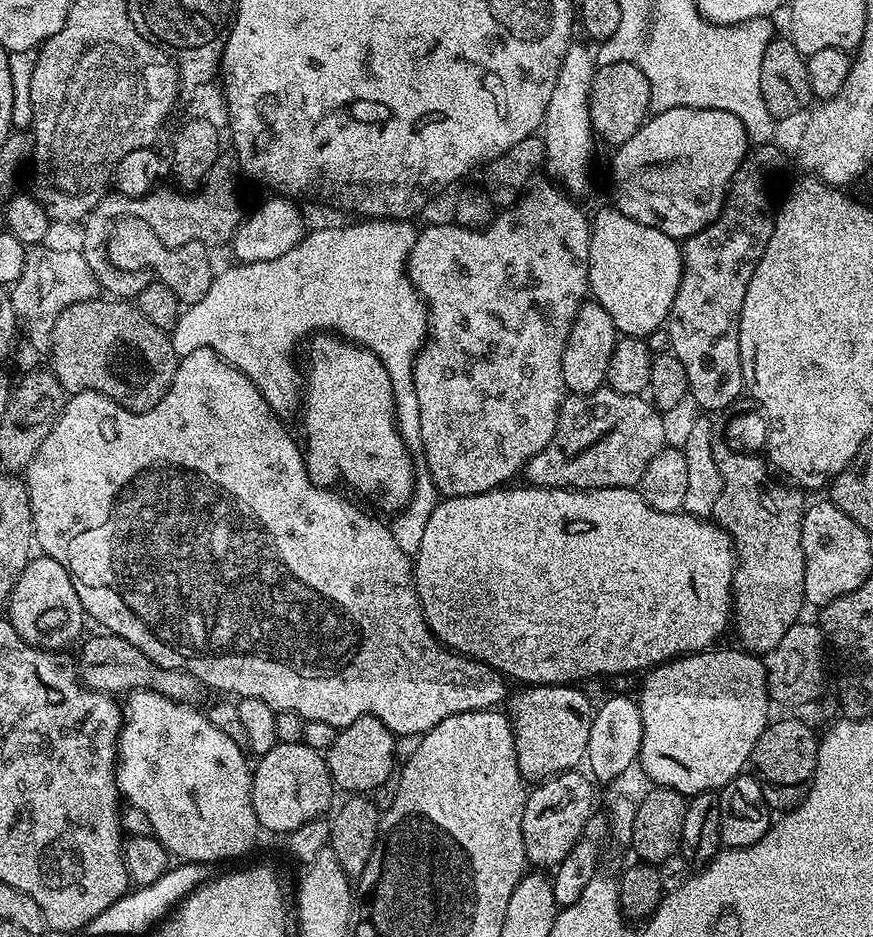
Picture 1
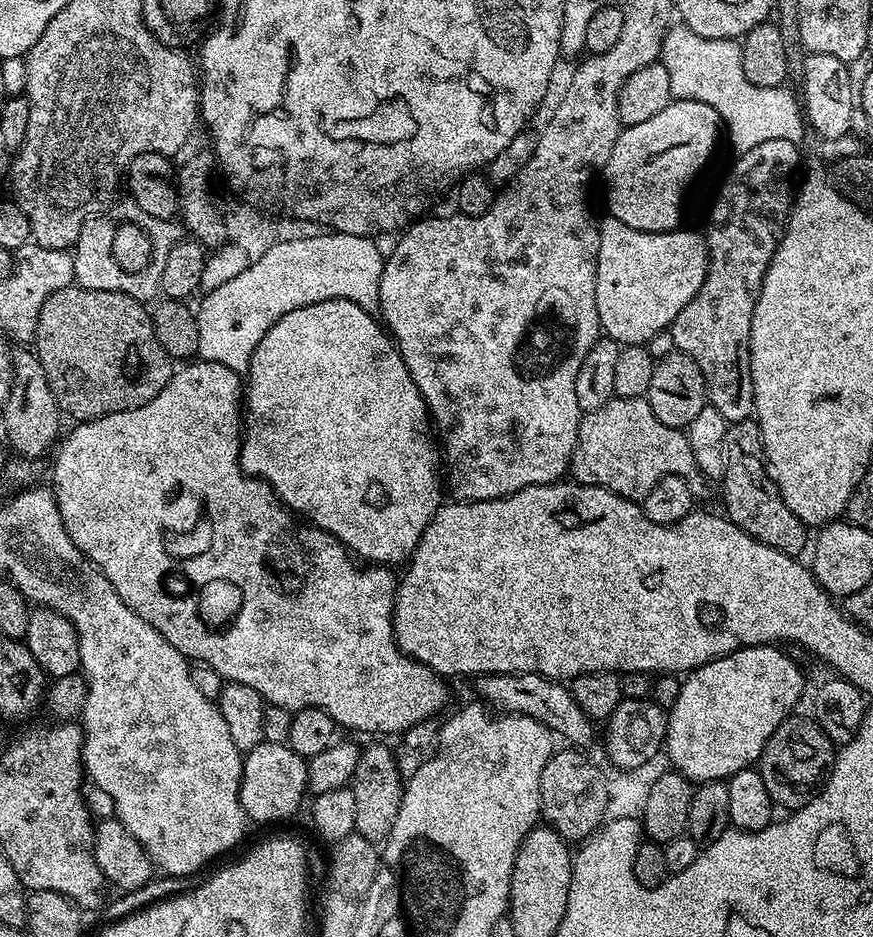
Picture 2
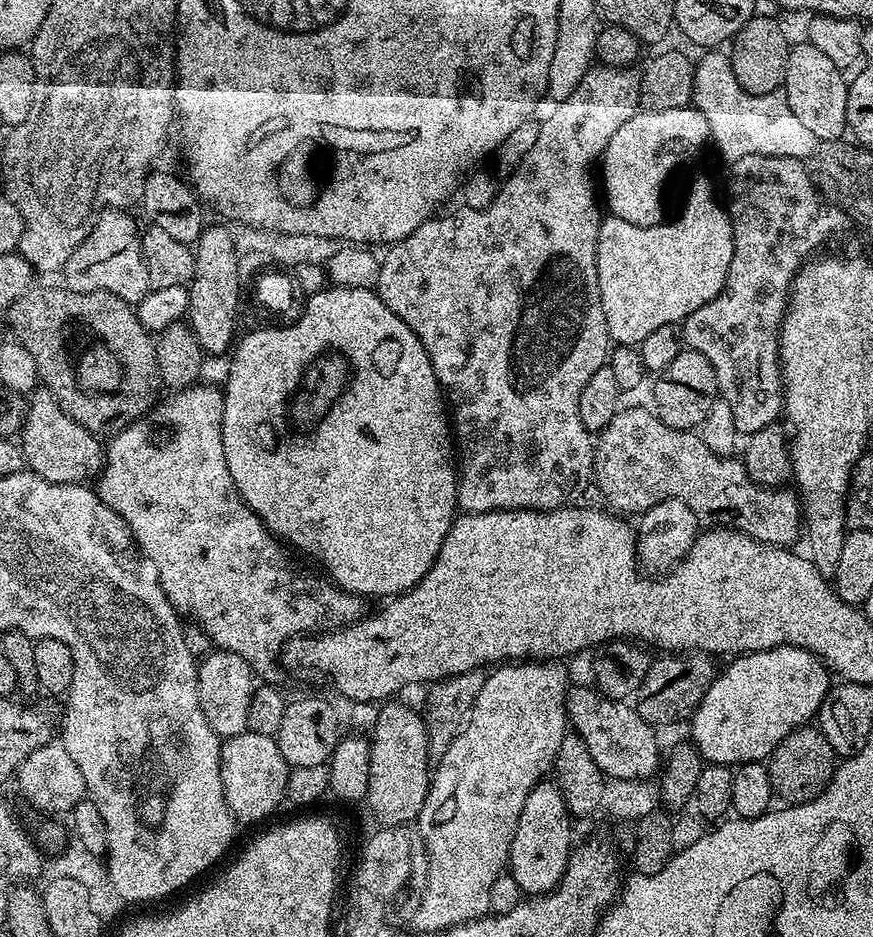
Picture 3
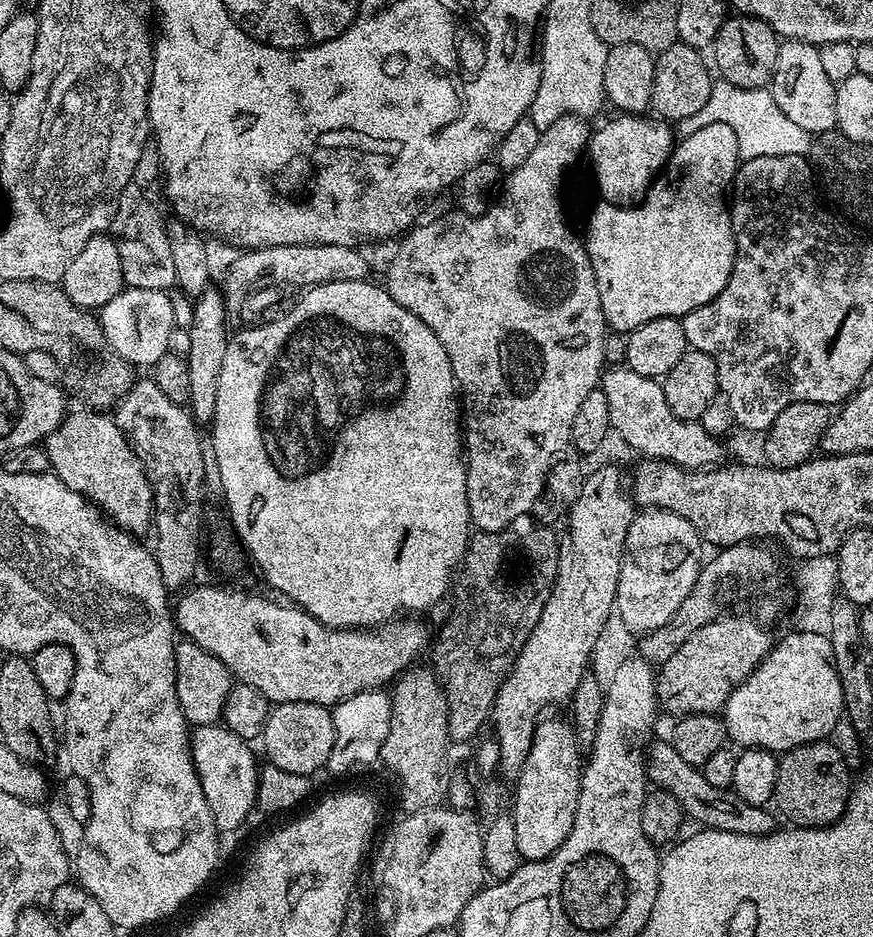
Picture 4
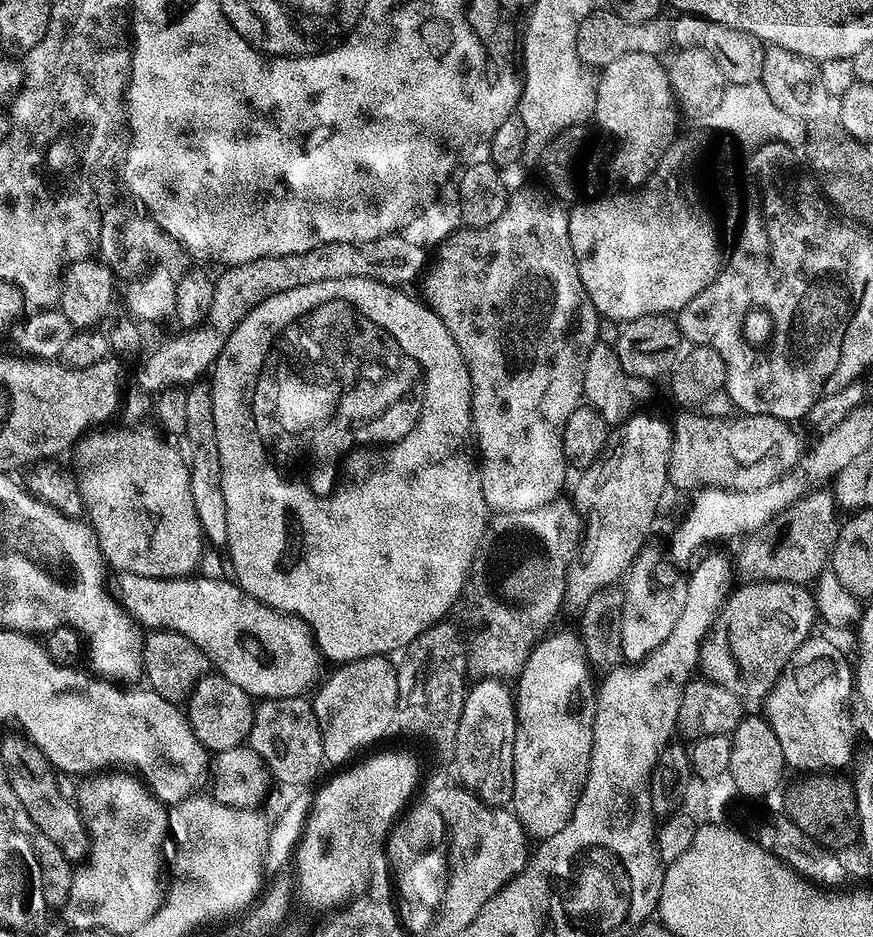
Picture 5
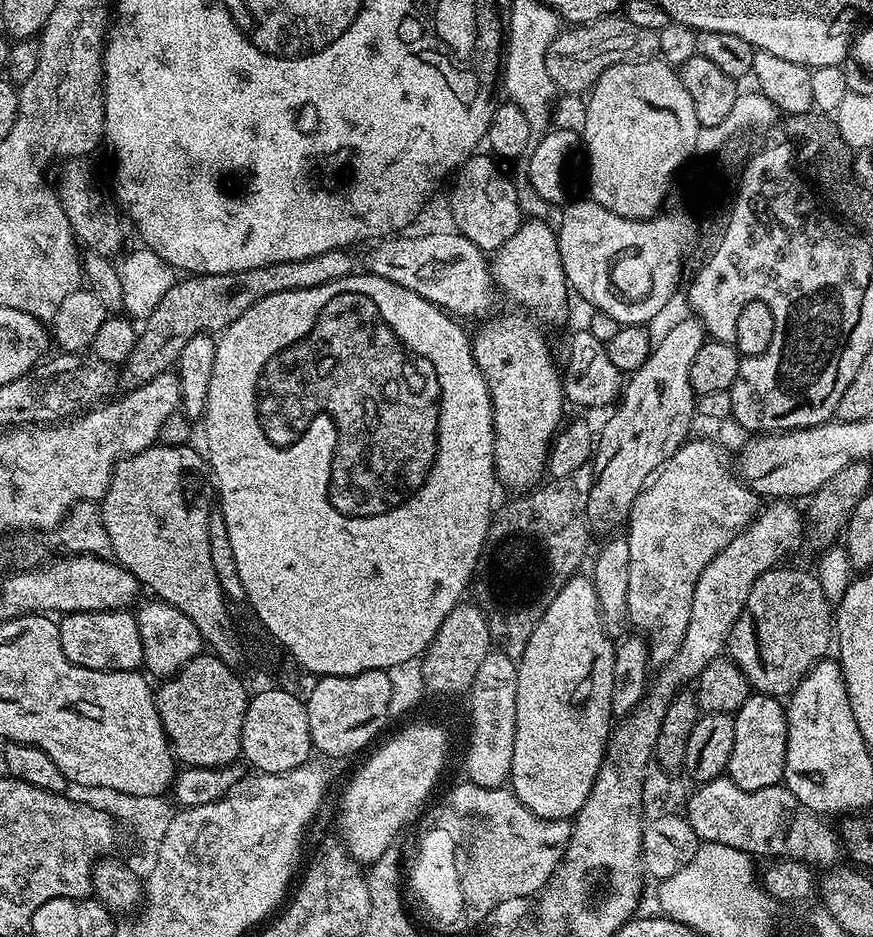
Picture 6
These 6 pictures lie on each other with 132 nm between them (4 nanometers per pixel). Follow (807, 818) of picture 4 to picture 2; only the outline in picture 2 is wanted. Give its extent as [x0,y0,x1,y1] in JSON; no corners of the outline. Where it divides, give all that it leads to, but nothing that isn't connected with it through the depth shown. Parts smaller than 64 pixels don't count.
[758,714,834,810]

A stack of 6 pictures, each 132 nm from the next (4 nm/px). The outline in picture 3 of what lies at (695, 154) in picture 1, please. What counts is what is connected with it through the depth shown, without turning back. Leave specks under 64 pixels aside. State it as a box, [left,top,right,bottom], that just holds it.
[602,106,710,228]

